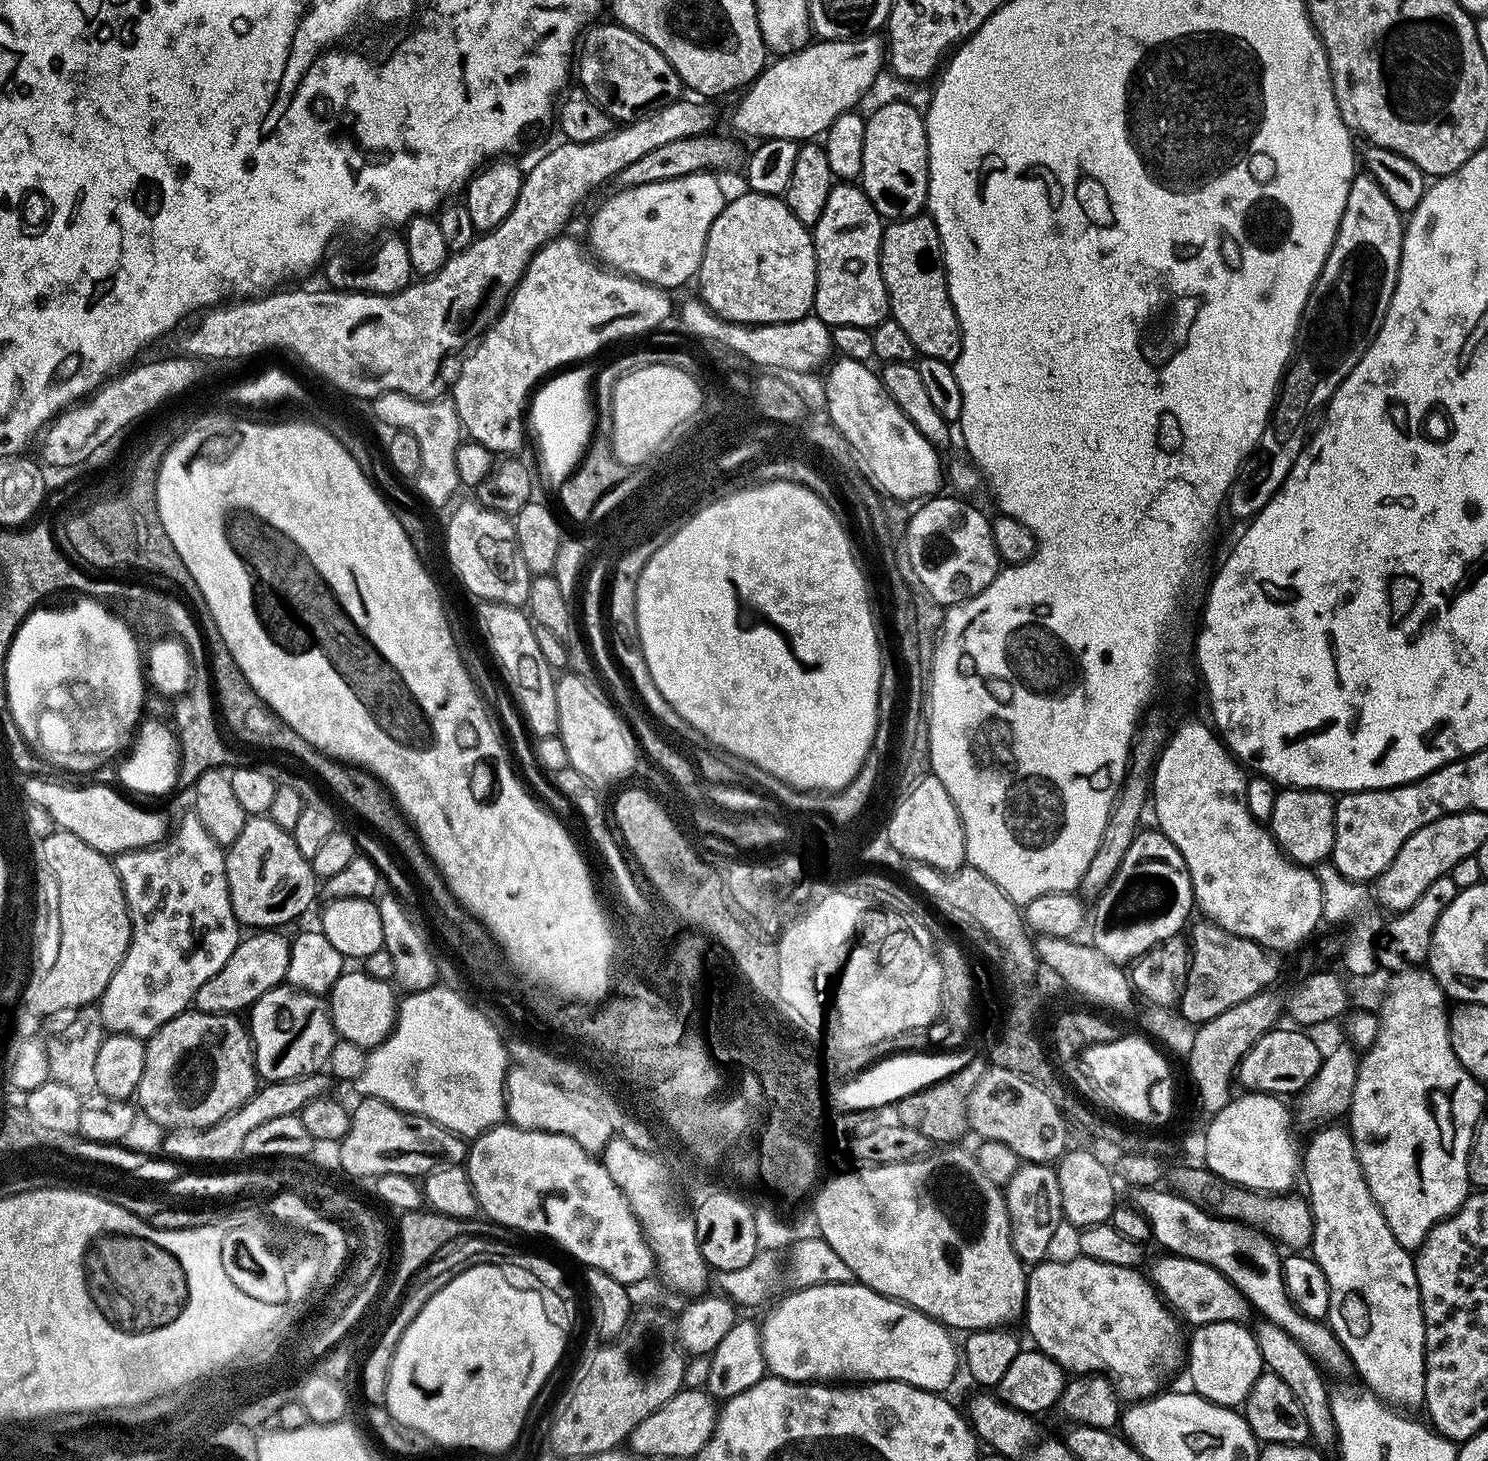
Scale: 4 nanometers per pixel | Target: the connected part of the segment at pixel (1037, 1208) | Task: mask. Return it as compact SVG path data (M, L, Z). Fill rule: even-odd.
M1022 1164L1005 1189L1005 1200L1011 1215L1012 1241L1025 1267L1036 1268L1049 1259L1056 1238L1058 1203L1061 1203L1058 1171L1051 1165Z

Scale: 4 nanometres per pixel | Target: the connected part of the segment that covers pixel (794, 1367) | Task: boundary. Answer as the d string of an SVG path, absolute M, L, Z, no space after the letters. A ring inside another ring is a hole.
M855 1282L853 1284L820 1284L816 1287L796 1290L793 1296L788 1296L780 1304L780 1309L772 1316L768 1328L763 1333L764 1357L768 1363L768 1371L775 1379L789 1380L791 1384L823 1384L825 1386L835 1385L837 1382L871 1382L882 1384L889 1380L899 1384L909 1384L915 1388L921 1388L923 1392L934 1392L944 1394L944 1391L956 1380L956 1371L961 1371L962 1356L956 1353L956 1344L952 1341L953 1333L944 1325L932 1320L926 1314L922 1314L917 1308L910 1308L900 1300L891 1300L875 1292L873 1288Z

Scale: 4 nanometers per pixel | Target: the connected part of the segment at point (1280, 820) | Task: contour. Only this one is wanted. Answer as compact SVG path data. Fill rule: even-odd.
M1289 788L1281 791L1276 798L1276 805L1270 821L1270 831L1280 851L1301 868L1315 869L1315 864L1331 861L1334 842L1336 841L1336 800L1333 793L1316 792L1313 788Z

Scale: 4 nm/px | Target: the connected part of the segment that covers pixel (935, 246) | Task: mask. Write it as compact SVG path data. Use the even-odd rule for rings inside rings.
M931 218L903 219L887 225L880 251L882 278L888 291L891 319L906 330L910 342L925 360L941 360L955 365L962 354L962 334L958 314L944 273L938 226Z

